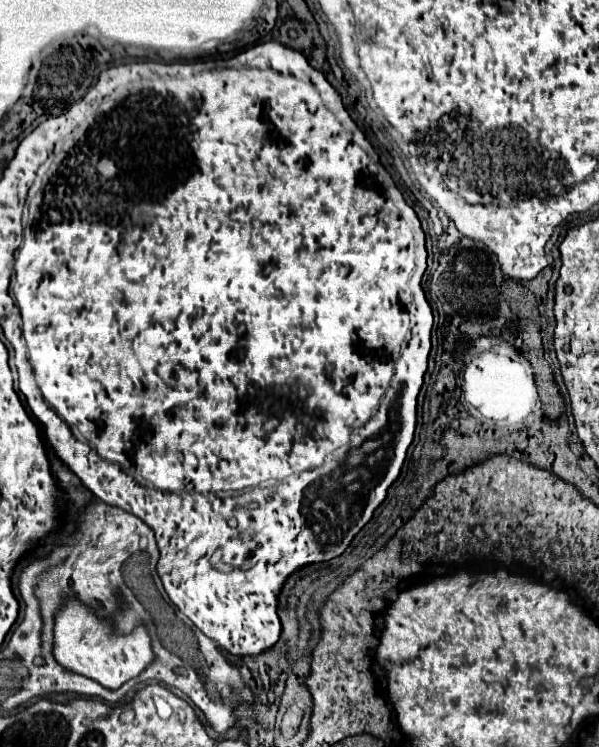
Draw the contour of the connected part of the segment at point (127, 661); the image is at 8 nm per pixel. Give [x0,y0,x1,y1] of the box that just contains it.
[55,598,151,690]

